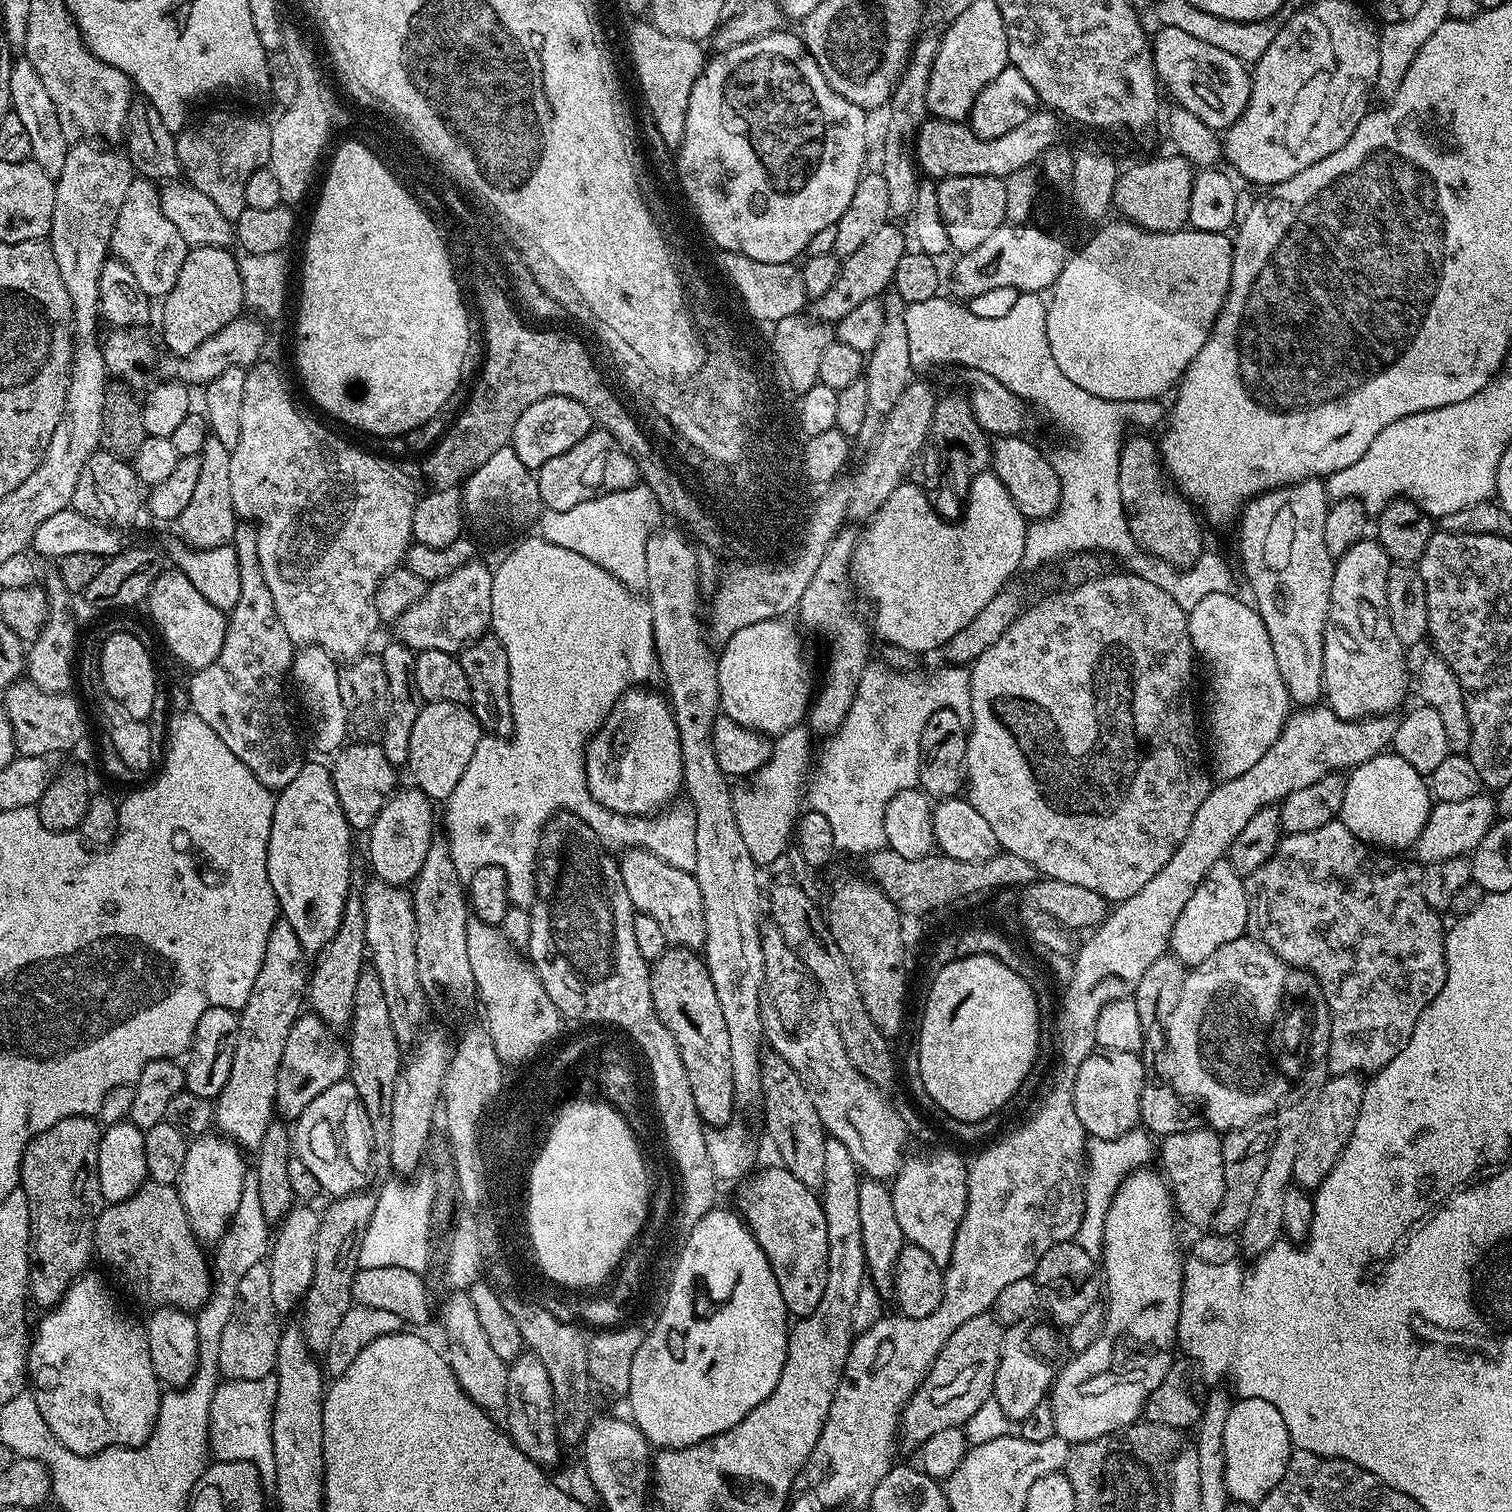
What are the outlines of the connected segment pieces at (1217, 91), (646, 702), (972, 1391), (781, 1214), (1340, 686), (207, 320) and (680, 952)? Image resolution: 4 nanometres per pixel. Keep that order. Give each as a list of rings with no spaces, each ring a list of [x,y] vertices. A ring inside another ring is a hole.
[[[1165,26],[1159,30],[1161,32],[1151,41],[1152,61],[1156,64],[1159,83],[1164,86],[1196,84],[1196,115],[1201,118],[1216,116],[1215,127],[1220,130],[1228,129],[1244,113],[1250,102],[1252,77],[1246,64],[1233,54],[1194,38],[1185,30]]]
[[[636,686],[620,697],[599,731],[588,740],[585,754],[590,794],[602,807],[626,816],[659,813],[665,807],[664,800],[679,794],[683,783],[681,744],[672,709],[665,699],[643,691]],[[632,784],[636,784],[636,796],[632,796]]]
[[[991,1311],[978,1314],[974,1318],[970,1318],[970,1322],[958,1326],[958,1330],[954,1330],[954,1334],[950,1334],[950,1342],[946,1342],[946,1346],[942,1346],[938,1358],[924,1375],[922,1383],[916,1387],[914,1395],[904,1405],[904,1410],[900,1413],[899,1439],[903,1443],[905,1440],[908,1444],[919,1446],[924,1443],[926,1438],[930,1438],[930,1434],[938,1434],[938,1430],[963,1426],[970,1418],[970,1414],[975,1414],[978,1406],[982,1406],[982,1402],[992,1399],[994,1374],[998,1374],[1000,1347],[1003,1344],[1004,1328],[996,1321],[995,1315]]]
[[[775,1167],[754,1173],[752,1180],[745,1179],[736,1192],[735,1207],[774,1270],[786,1310],[799,1318],[811,1314],[826,1290],[826,1214],[813,1189],[798,1182],[790,1170]]]
[[[1365,538],[1358,541],[1335,561],[1336,569],[1332,579],[1332,601],[1328,607],[1328,621],[1324,631],[1324,696],[1326,697],[1327,707],[1332,708],[1334,714],[1338,714],[1338,718],[1343,720],[1364,720],[1368,716],[1386,716],[1395,713],[1397,711],[1395,708],[1403,702],[1404,695],[1408,692],[1408,684],[1410,688],[1410,672],[1408,676],[1408,668],[1404,665],[1406,649],[1398,642],[1398,638],[1394,638],[1394,626],[1390,626],[1390,614],[1386,606],[1386,574],[1388,573],[1389,563],[1386,550],[1375,538]]]
[[[218,246],[189,247],[186,262],[178,270],[178,282],[163,297],[164,344],[173,357],[185,357],[198,350],[224,326],[241,317],[245,311],[240,261],[226,248]]]
[[[668,946],[657,960],[651,961],[648,977],[654,1010],[682,1054],[700,1119],[713,1129],[723,1128],[733,1121],[732,1107],[737,1107],[738,1101],[730,1070],[730,1036],[726,1034],[726,1020],[722,1018],[722,1006],[718,1006],[718,994],[714,994],[708,965],[695,951]]]

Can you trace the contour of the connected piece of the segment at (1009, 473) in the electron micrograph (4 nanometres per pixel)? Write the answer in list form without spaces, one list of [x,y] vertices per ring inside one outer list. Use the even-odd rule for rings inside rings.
[[[1023,435],[995,437],[990,444],[990,468],[1002,486],[1006,486],[1010,498],[1014,498],[1025,520],[1045,520],[1058,510],[1062,486],[1051,459],[1043,456],[1030,441],[1024,439]]]

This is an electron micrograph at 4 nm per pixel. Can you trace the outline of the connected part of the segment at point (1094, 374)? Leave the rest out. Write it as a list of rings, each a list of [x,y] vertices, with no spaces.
[[[1116,218],[1113,224],[1105,223],[1080,249],[1073,251],[1064,264],[1062,274],[1058,274],[1056,283],[1047,297],[1048,313],[1046,314],[1046,338],[1050,342],[1050,354],[1054,354],[1054,362],[1070,382],[1082,386],[1082,390],[1090,390],[1098,398],[1107,400],[1155,400],[1163,397],[1163,392],[1173,387],[1183,376],[1184,371],[1194,362],[1198,350],[1206,342],[1216,315],[1220,312],[1224,299],[1228,296],[1230,274],[1232,273],[1233,241],[1223,232],[1198,232],[1181,230],[1178,232],[1148,232],[1136,224],[1130,224],[1123,218]]]

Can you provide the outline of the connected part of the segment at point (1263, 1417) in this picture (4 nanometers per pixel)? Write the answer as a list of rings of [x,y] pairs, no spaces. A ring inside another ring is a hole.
[[[1240,1398],[1233,1403],[1230,1418],[1226,1418],[1226,1434],[1224,1435],[1224,1477],[1229,1497],[1237,1504],[1257,1505],[1261,1500],[1282,1482],[1282,1474],[1286,1474],[1286,1466],[1290,1462],[1294,1445],[1286,1430],[1286,1422],[1282,1422],[1282,1414],[1270,1402],[1262,1398]]]

